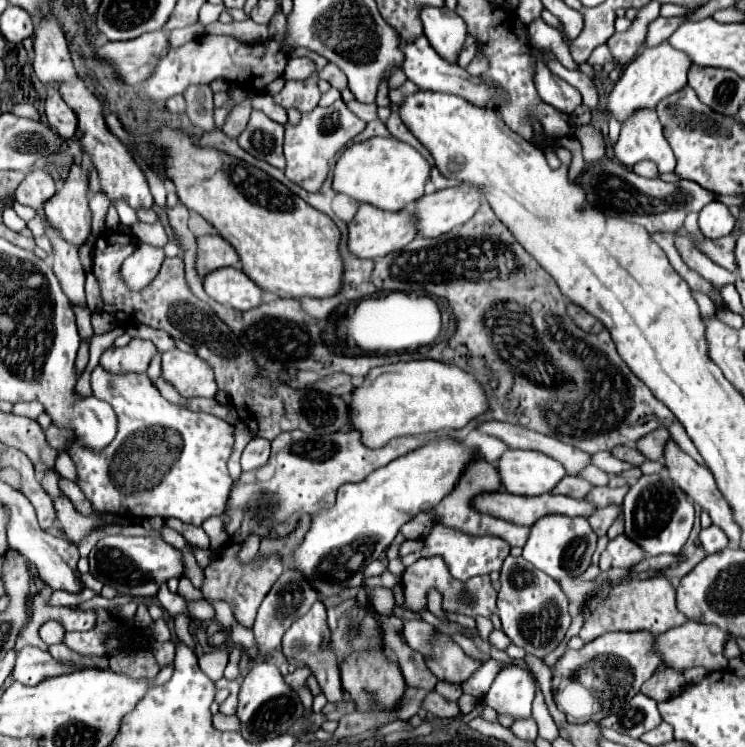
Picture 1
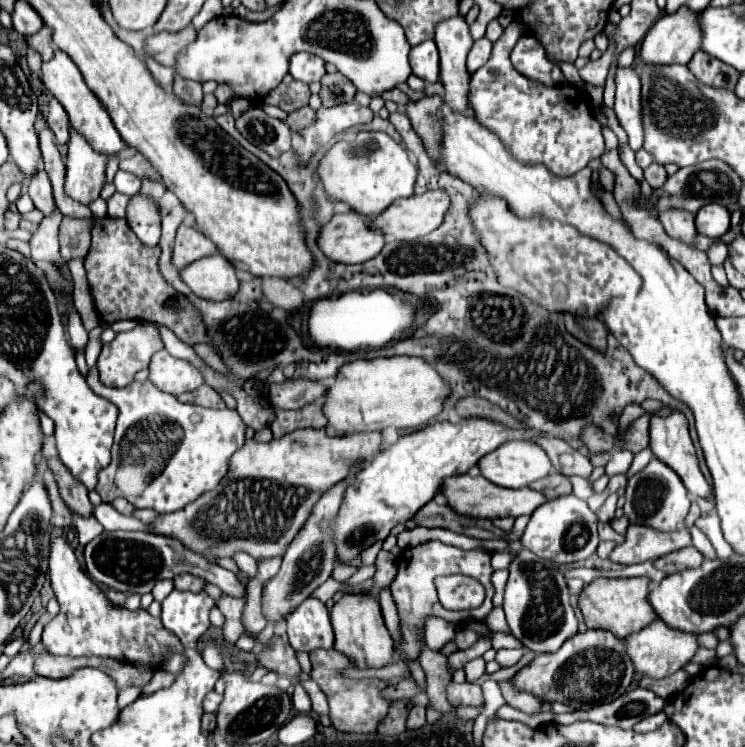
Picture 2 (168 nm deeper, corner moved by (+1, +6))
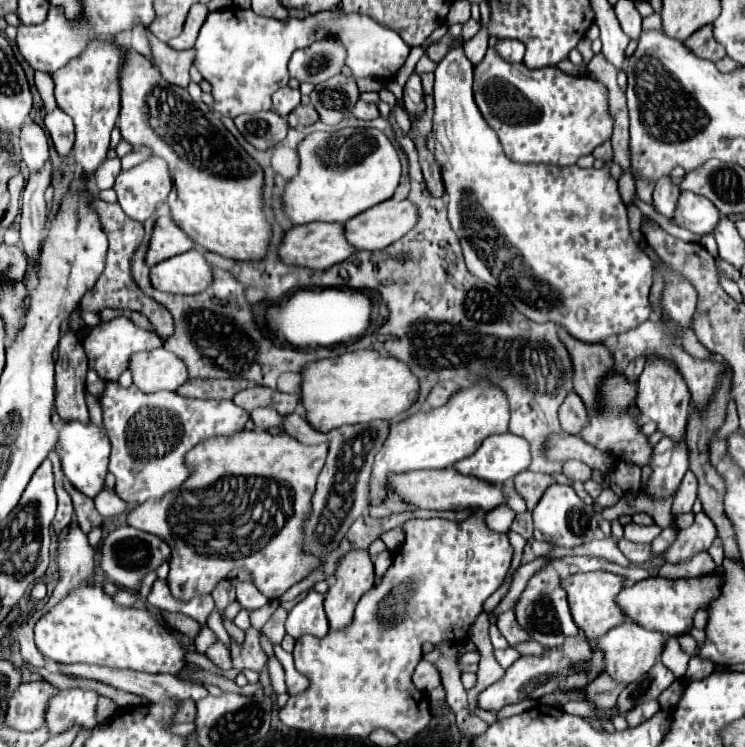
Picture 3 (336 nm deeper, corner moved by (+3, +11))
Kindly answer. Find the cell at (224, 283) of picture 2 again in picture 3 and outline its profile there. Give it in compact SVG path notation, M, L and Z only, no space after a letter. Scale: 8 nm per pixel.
M198 250L162 260L150 268L150 284L160 292L170 294L198 294L212 282L212 268Z

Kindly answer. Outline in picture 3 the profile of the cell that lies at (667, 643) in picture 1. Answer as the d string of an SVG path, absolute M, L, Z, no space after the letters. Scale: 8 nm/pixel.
M622 622L620 626L612 628L610 632L606 632L602 638L596 640L598 648L602 648L604 660L606 660L606 674L616 680L616 682L624 682L630 684L634 680L638 680L640 676L644 676L656 660L660 660L660 652L664 648L668 636L660 634L660 632L650 632L634 622Z

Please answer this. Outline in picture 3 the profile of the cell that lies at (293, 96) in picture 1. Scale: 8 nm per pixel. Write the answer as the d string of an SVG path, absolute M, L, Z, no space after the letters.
M284 86L272 96L272 104L274 104L272 108L276 114L288 116L300 104L300 90L292 90L292 88Z

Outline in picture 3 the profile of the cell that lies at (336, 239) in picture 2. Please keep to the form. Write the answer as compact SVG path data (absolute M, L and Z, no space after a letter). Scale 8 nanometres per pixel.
M310 222L304 226L292 226L278 246L278 256L284 264L298 264L304 268L314 270L328 270L330 266L346 260L354 248L346 242L344 230L340 224L328 224L328 222Z

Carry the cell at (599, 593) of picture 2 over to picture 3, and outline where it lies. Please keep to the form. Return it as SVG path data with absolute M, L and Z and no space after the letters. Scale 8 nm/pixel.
M578 572L562 580L562 588L568 594L570 612L574 614L572 618L578 624L578 628L586 634L588 640L596 640L604 636L608 630L612 630L614 626L624 622L624 614L614 602L616 594L622 590L622 582L624 582L622 576L616 576L610 572L588 572L588 574Z

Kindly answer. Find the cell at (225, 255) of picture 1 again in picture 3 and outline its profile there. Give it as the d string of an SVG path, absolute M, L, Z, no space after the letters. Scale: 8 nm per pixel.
M158 216L152 228L152 238L148 244L146 254L146 266L154 266L166 258L172 258L176 254L182 254L186 250L192 250L194 244L182 230L172 222L170 216Z

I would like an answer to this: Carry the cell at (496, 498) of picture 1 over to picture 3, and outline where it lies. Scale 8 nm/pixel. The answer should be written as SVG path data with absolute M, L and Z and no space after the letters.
M454 468L442 470L422 470L422 472L406 472L390 476L390 488L394 494L412 508L426 510L464 510L464 508L484 508L486 512L504 504L504 494L498 486L492 486L474 476L462 476L454 472Z

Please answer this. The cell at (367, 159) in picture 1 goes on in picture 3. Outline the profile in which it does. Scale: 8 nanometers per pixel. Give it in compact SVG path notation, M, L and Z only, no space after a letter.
M342 128L336 132L312 132L298 144L298 158L300 158L298 174L286 182L282 194L284 214L294 226L316 220L344 224L352 216L388 200L394 194L402 174L396 148L376 128Z

